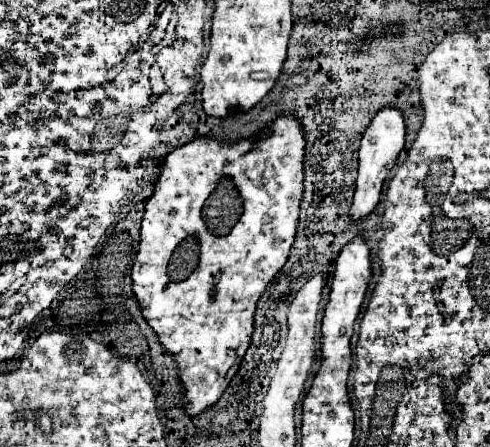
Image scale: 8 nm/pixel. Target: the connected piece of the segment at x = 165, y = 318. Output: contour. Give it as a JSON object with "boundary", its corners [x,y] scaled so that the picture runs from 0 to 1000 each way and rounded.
{"boundary":[[[582,253],[516,311],[480,324],[398,311],[337,351],[333,391],[296,459],[267,624],[288,705],[361,812],[361,848],[378,875],[373,911],[386,933],[414,924],[467,866],[510,772],[524,673],[590,575],[618,436],[618,342],[618,289],[598,257]]]}

